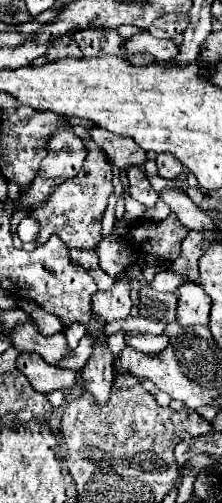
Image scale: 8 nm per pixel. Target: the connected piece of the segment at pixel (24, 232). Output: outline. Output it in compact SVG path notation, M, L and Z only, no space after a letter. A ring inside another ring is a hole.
M35 220L34 227L33 227L33 224L31 225L29 223L24 222L19 224L17 229L17 234L19 238L23 241L23 243L28 243L28 242L31 242L30 235L32 237L32 241L36 240L36 237L39 232L39 228L40 228L40 225L37 222L37 220Z

